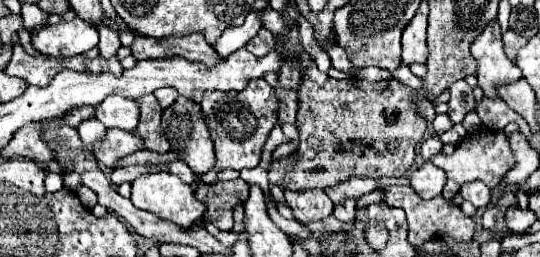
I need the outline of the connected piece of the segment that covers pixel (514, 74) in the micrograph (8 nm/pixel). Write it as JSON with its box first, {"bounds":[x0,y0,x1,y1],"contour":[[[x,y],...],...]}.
{"bounds":[471,20,521,98],"contour":[[[497,20],[485,24],[483,32],[473,40],[471,54],[479,62],[477,78],[483,92],[489,98],[495,98],[495,86],[503,82],[515,82],[521,78],[521,70],[515,62],[505,56],[501,42],[501,26]]]}

